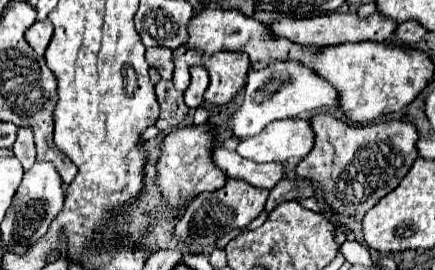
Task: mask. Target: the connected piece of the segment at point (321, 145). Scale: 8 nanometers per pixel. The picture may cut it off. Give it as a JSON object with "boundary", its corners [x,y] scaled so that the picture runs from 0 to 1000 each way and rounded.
{"boundary":[[[731,422],[713,444],[722,489],[722,548],[680,615],[680,659],[722,674],[745,704],[749,763],[786,830],[814,859],[823,896],[837,896],[832,807],[864,763],[892,711],[901,711],[920,667],[938,644],[956,593],[961,489],[938,452],[878,452],[851,467],[800,467],[754,422]]]}

